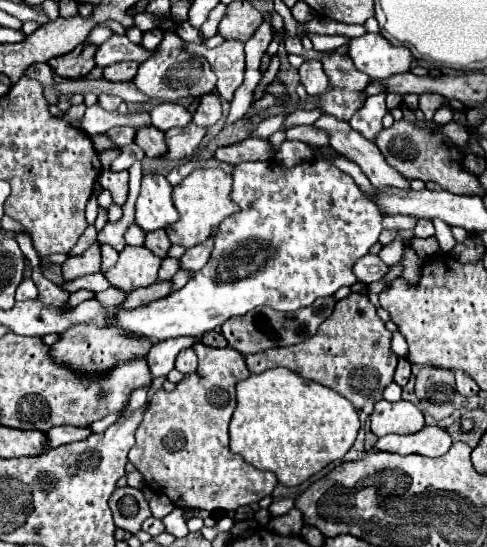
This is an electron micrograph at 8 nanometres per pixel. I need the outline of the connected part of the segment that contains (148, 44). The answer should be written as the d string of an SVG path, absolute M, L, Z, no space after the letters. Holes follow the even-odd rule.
M154 28L154 30L150 30L150 32L144 32L140 46L146 48L146 50L154 50L154 48L160 44L162 36L164 36L164 32L162 32L160 28ZM154 32L158 32L158 34L154 34Z

